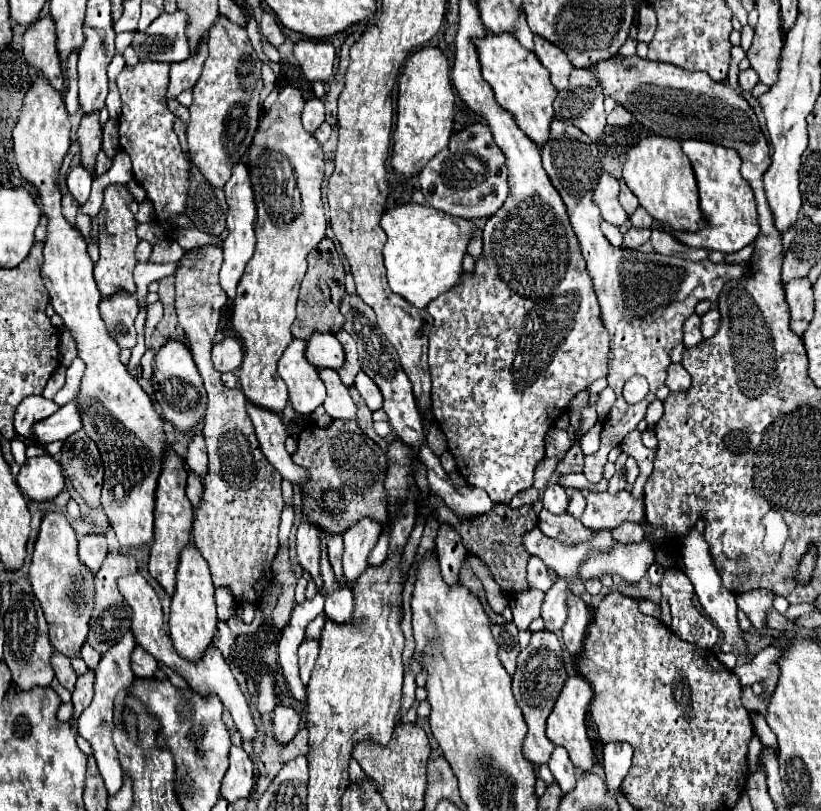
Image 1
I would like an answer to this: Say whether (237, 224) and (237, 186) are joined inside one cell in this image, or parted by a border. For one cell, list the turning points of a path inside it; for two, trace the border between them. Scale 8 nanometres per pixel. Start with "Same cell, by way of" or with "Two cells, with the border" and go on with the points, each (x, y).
Same cell, by way of (243, 205)

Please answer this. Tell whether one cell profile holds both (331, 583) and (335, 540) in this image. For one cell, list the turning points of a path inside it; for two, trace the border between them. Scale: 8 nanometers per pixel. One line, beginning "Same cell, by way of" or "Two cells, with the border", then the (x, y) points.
Two cells, with the border (326, 538), (327, 555), (331, 567), (333, 568), (333, 573), (335, 574), (335, 577), (340, 582), (343, 583)

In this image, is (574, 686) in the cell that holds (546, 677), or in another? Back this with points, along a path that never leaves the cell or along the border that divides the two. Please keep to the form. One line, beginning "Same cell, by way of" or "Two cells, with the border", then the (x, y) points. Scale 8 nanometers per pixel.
Two cells, with the border (556, 746), (546, 736), (546, 722), (568, 678)

